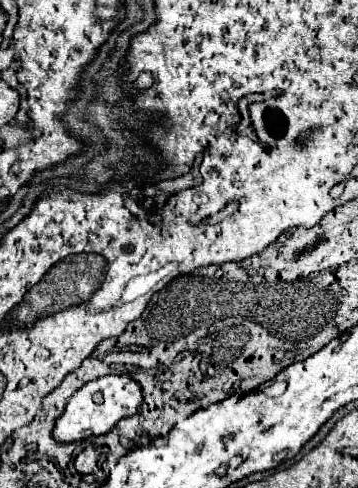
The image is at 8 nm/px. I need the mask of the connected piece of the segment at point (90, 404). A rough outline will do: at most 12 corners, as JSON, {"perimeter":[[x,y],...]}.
{"perimeter":[[129,375],[85,383],[55,423],[59,443],[109,433],[141,405]]}

